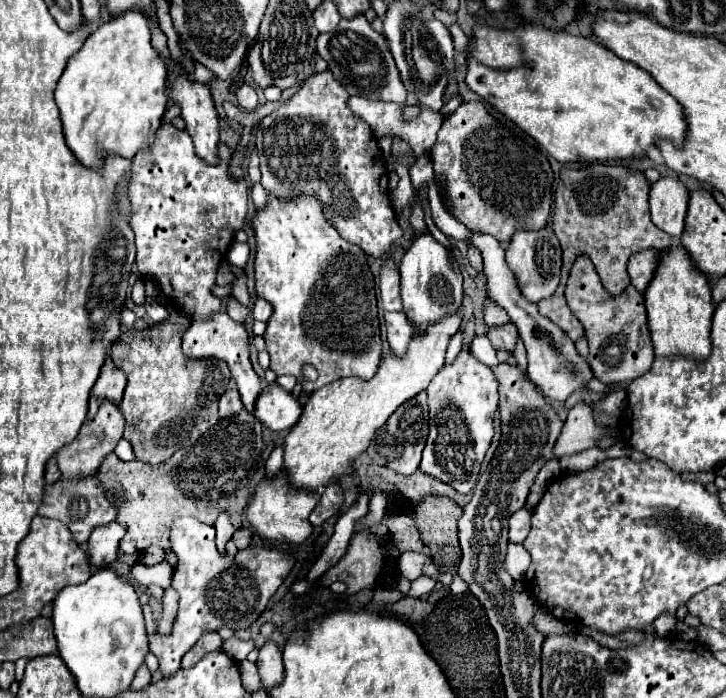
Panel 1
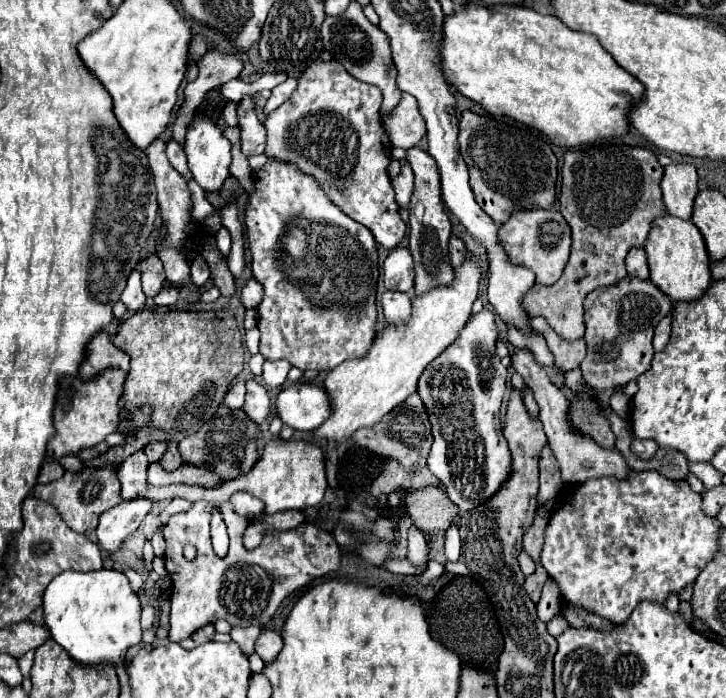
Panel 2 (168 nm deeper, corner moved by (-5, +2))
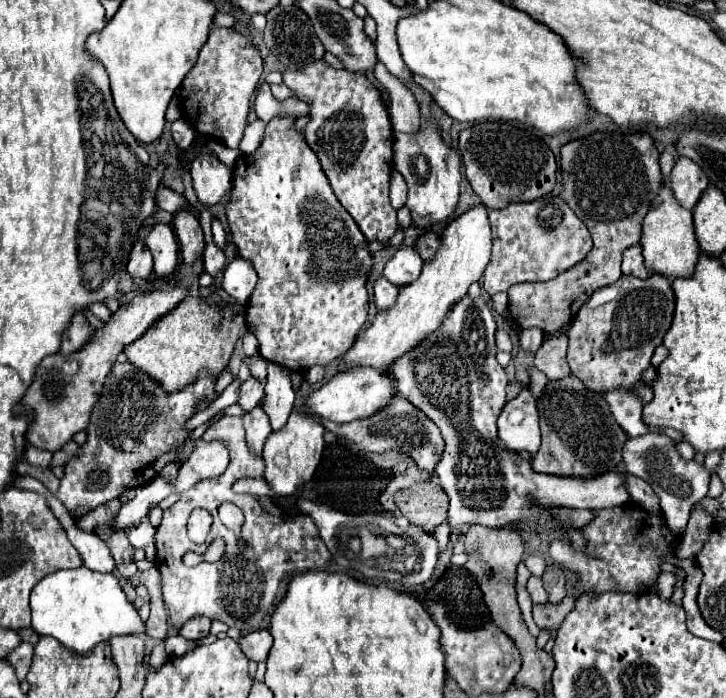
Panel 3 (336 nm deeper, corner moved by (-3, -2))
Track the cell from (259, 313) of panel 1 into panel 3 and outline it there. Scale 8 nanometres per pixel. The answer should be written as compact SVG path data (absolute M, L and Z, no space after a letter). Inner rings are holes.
M237 256L231 264L225 266L221 286L229 296L233 296L233 298L237 298L239 302L245 304L249 300L251 292L253 292L255 282L257 282L255 268L247 260Z

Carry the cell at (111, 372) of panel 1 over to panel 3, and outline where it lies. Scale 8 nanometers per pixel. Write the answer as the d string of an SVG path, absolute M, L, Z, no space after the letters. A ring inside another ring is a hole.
M75 312L69 322L69 328L65 328L65 332L61 334L61 354L71 354L73 350L79 350L91 336L93 328L85 320L83 312Z

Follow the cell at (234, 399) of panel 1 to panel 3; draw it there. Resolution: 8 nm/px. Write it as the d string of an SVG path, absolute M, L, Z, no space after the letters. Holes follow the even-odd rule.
M249 378L243 386L241 386L241 394L239 394L239 404L245 410L253 410L255 406L261 404L265 396L265 382L259 382L255 378Z

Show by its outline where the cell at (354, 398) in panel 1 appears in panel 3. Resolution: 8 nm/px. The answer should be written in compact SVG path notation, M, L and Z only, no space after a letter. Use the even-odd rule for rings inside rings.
M477 204L467 212L463 212L461 216L457 216L455 220L449 220L441 232L441 244L439 244L437 256L425 262L419 278L413 280L411 284L401 286L395 304L389 310L381 310L373 318L373 322L357 336L351 350L347 350L347 354L341 360L341 370L353 370L357 366L373 366L375 370L381 370L381 374L389 376L389 364L393 362L393 358L399 358L401 354L405 354L405 350L411 350L413 346L417 346L417 342L421 342L425 334L431 334L433 330L437 330L445 314L451 310L453 302L457 302L463 294L467 294L471 282L481 280L481 274L489 264L489 254L491 254L491 228L487 218L487 208L483 204Z

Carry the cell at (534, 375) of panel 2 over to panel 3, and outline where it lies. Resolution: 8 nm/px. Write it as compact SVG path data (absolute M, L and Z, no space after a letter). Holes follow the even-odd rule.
M627 474L625 484L627 484L627 490L629 490L629 494L631 494L631 500L633 500L637 506L645 508L647 512L657 512L657 510L661 512L659 498L657 498L657 494L653 492L653 488L651 488L645 480L641 480L641 478L633 476L633 474Z

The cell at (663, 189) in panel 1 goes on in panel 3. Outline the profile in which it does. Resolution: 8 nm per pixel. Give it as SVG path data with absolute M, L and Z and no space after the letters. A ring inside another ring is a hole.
M679 158L671 172L669 184L671 184L671 190L675 192L679 204L685 206L687 210L691 210L697 204L701 192L707 188L707 176L693 160Z

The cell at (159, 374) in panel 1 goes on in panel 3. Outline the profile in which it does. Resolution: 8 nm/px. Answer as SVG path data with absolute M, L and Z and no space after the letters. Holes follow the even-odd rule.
M191 296L183 300L183 304L177 310L157 320L147 330L147 334L141 336L141 340L125 348L125 354L129 362L133 362L139 370L145 370L145 374L149 374L151 378L161 380L161 386L165 386L165 390L177 392L191 384L201 368L209 368L211 374L219 376L231 360L235 342L245 332L245 318L235 316L233 320L225 320L217 312L217 308L205 302L205 298Z

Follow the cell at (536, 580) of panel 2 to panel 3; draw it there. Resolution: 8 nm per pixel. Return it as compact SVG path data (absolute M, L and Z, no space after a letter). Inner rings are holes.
M565 596L565 600L561 604L545 604L545 606L533 606L533 620L539 628L559 628L559 624L563 622L563 618L571 612L573 606L573 596Z

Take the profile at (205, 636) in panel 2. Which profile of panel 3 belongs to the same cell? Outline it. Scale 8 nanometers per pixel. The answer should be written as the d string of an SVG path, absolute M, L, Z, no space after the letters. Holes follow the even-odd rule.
M195 616L195 618L187 620L187 622L181 626L179 634L181 634L183 638L187 638L187 640L199 640L199 638L203 638L203 636L209 634L209 626L211 626L211 620L209 620L209 618L205 618L205 616Z

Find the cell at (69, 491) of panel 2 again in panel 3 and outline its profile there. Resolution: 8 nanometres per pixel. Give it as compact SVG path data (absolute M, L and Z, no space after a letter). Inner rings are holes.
M115 362L105 378L99 402L93 408L87 426L87 442L81 446L79 454L63 466L65 476L61 478L57 498L73 518L81 518L97 506L119 498L125 490L143 486L159 474L163 466L179 464L181 446L191 436L191 432L183 428L185 422L195 414L201 400L213 402L215 398L215 378L205 368L193 384L179 392L165 392L159 382L131 362Z

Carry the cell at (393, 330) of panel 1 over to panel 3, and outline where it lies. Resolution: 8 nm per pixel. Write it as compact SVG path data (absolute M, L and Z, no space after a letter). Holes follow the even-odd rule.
M383 276L375 280L375 304L377 310L387 310L387 306L393 306L395 298L397 298L397 286L393 286L389 280L385 280Z

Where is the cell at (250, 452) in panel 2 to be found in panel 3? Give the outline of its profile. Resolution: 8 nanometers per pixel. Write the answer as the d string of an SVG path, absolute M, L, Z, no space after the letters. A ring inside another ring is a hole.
M223 416L203 434L203 438L225 438L231 450L231 462L225 474L221 474L219 478L199 482L197 486L193 486L193 490L181 492L179 500L163 512L163 520L155 532L155 564L163 576L163 602L169 610L169 618L175 628L181 628L189 618L197 614L205 614L207 618L221 620L231 628L251 632L257 630L263 618L271 612L283 578L289 578L295 572L323 570L327 566L333 568L335 562L325 542L317 536L319 530L317 526L313 526L313 520L309 516L293 518L289 512L281 510L271 496L235 494L231 490L233 482L241 478L261 478L265 470L263 458L249 454L247 450L241 416ZM223 502L237 504L245 514L245 524L239 536L227 530L217 516L217 508ZM195 508L205 508L213 514L211 534L207 542L201 546L191 542L187 536L187 520ZM215 538L223 538L225 542L225 554L219 562L199 562L191 568L183 564L183 554L195 552L203 556ZM239 542L243 542L243 546L239 546Z

